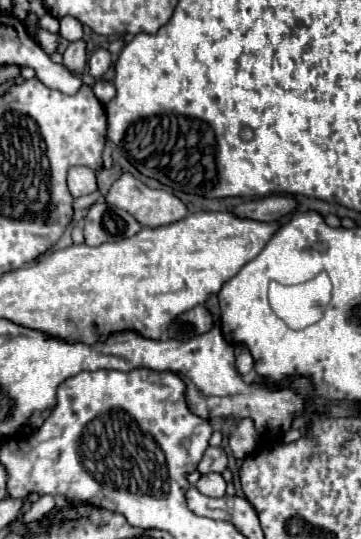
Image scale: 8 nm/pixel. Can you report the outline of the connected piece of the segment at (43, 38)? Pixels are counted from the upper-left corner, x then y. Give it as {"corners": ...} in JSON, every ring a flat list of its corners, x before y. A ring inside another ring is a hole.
{"corners":[[39,30,39,32,37,32,37,42,39,42,39,46,51,56,53,52,57,52,59,36,57,36,57,34,51,34,51,32,47,32,47,30]]}

